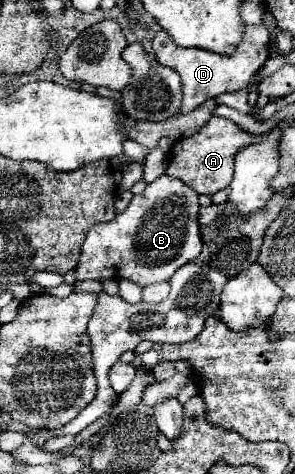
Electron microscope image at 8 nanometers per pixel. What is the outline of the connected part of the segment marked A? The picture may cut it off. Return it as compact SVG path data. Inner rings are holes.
M212 117L200 133L188 137L188 139L178 139L174 147L170 149L170 159L168 159L168 169L166 173L184 181L186 185L194 187L198 193L212 195L224 187L230 185L232 173L234 173L234 155L244 147L258 141L258 135L250 135L244 129L240 129L236 123L224 117Z

